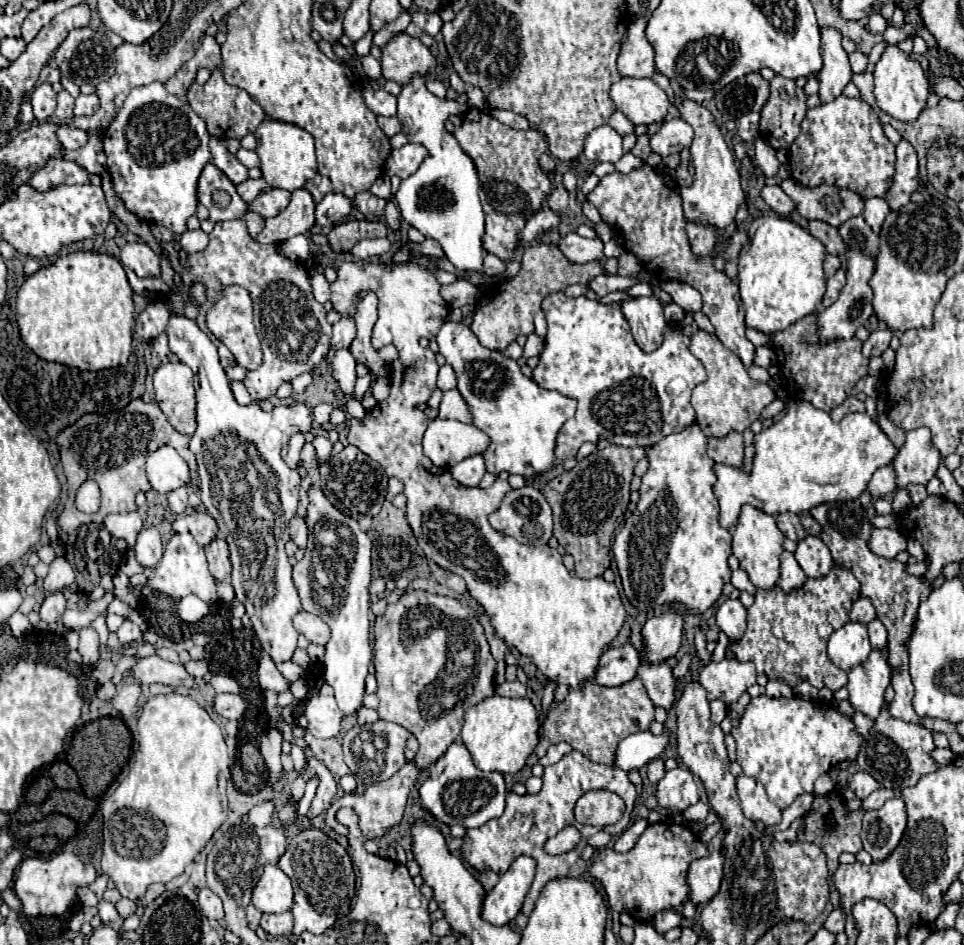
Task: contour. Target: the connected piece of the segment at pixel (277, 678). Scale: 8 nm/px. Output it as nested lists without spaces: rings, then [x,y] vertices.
[[[262,654],[258,660],[258,682],[260,682],[262,690],[272,690],[276,694],[288,688],[288,682],[276,670],[276,666],[268,654]]]

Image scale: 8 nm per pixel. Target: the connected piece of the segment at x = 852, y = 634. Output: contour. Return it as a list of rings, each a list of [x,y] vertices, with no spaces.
[[[852,620],[832,632],[828,640],[828,658],[846,672],[856,664],[862,664],[870,650],[872,646],[868,644],[866,624],[856,624]]]

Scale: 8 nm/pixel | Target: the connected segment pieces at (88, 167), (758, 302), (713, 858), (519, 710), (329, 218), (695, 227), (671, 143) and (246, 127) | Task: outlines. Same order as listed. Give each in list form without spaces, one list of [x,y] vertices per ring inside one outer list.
[[[88,132],[88,142],[78,150],[62,150],[62,156],[68,160],[72,158],[90,174],[104,174],[106,172],[106,156],[102,150],[102,140],[98,132]]]
[[[760,216],[748,230],[748,246],[740,252],[738,286],[746,306],[746,326],[774,334],[810,312],[816,312],[826,292],[822,262],[824,244],[788,218]]]
[[[712,852],[706,858],[694,860],[688,870],[688,886],[690,886],[690,900],[694,904],[704,904],[712,900],[718,892],[720,882],[724,876],[724,852]]]
[[[490,696],[480,704],[468,708],[460,736],[480,770],[514,774],[526,764],[526,758],[538,744],[538,714],[528,698]]]
[[[328,194],[320,204],[316,204],[316,224],[318,226],[334,226],[342,222],[356,208],[354,200],[344,194]]]
[[[688,222],[686,232],[688,232],[694,254],[698,254],[698,256],[714,254],[714,246],[718,240],[718,228],[708,228],[700,222]]]
[[[674,118],[670,122],[664,122],[660,130],[650,136],[650,148],[652,152],[664,158],[664,156],[678,154],[684,148],[688,148],[692,142],[692,136],[694,136],[692,128],[684,120]]]
[[[214,68],[208,82],[204,82],[204,84],[192,82],[192,86],[186,92],[186,98],[188,98],[188,104],[192,106],[192,110],[206,122],[210,136],[218,136],[224,140],[228,140],[228,138],[240,140],[246,134],[254,134],[258,124],[266,118],[264,110],[244,90],[224,82],[222,68]]]

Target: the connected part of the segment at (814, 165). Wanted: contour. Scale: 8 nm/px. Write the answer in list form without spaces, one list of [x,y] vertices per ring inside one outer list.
[[[838,96],[832,102],[824,102],[816,108],[810,108],[806,118],[802,120],[802,130],[800,136],[792,142],[790,146],[790,172],[792,178],[796,178],[804,186],[820,186],[820,184],[834,184],[840,188],[850,188],[856,190],[864,198],[874,198],[874,196],[884,196],[888,190],[888,182],[894,174],[894,146],[882,132],[882,124],[878,120],[878,114],[870,108],[860,98],[846,98]]]

